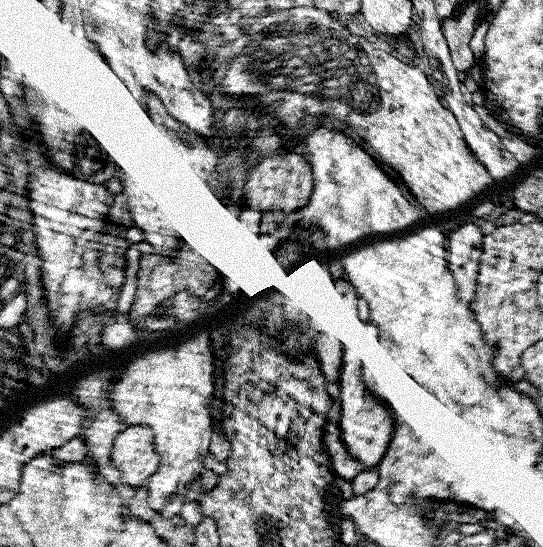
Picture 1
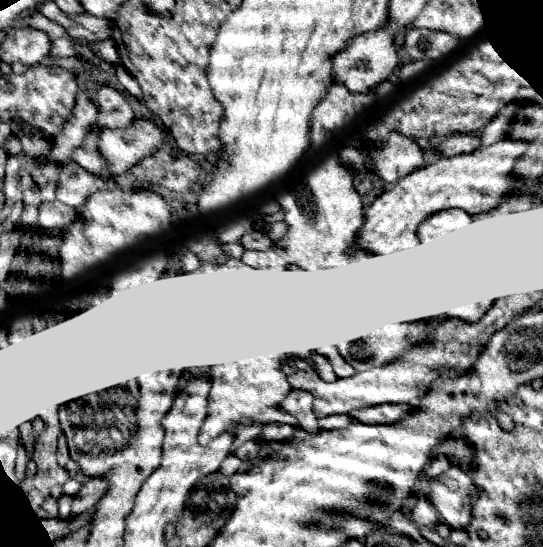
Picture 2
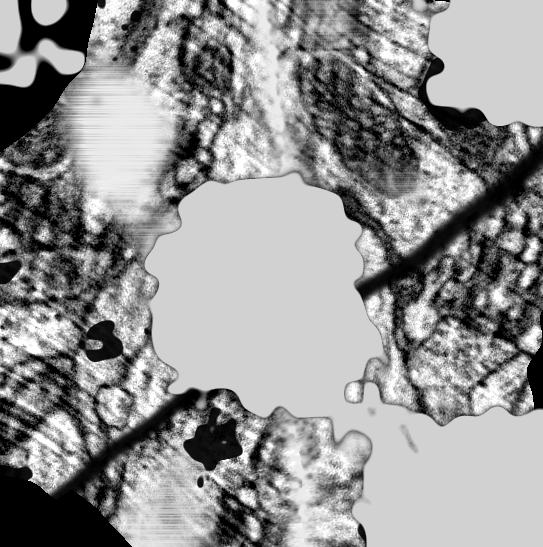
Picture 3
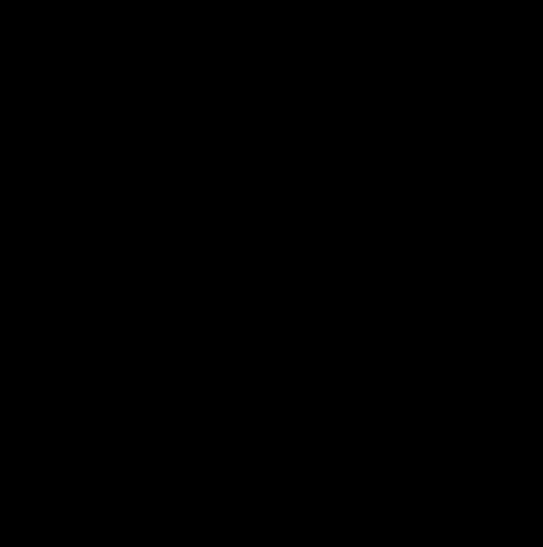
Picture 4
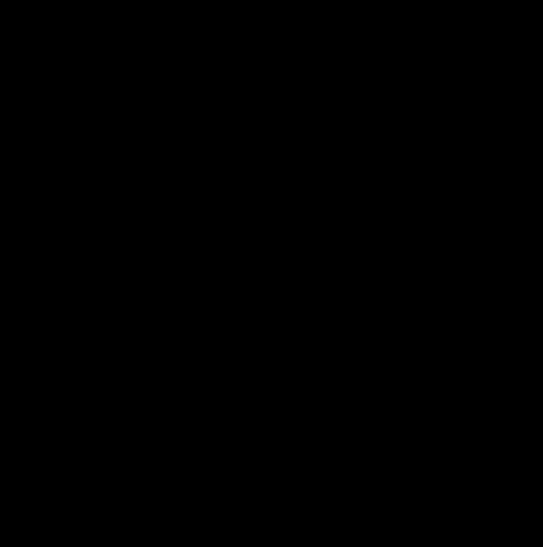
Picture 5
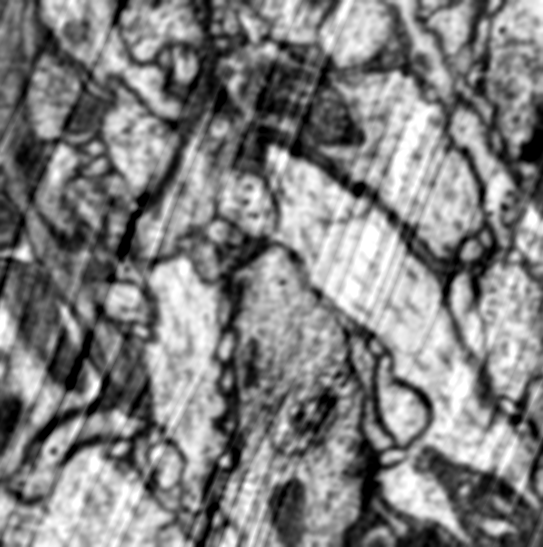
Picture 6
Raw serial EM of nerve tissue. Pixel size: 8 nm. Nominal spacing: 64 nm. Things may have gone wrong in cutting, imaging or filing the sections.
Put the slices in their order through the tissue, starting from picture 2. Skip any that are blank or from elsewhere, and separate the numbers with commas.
2, 3, 1, 6

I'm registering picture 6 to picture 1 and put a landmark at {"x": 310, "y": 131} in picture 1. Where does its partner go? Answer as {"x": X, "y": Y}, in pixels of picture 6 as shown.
{"x": 273, "y": 161}

